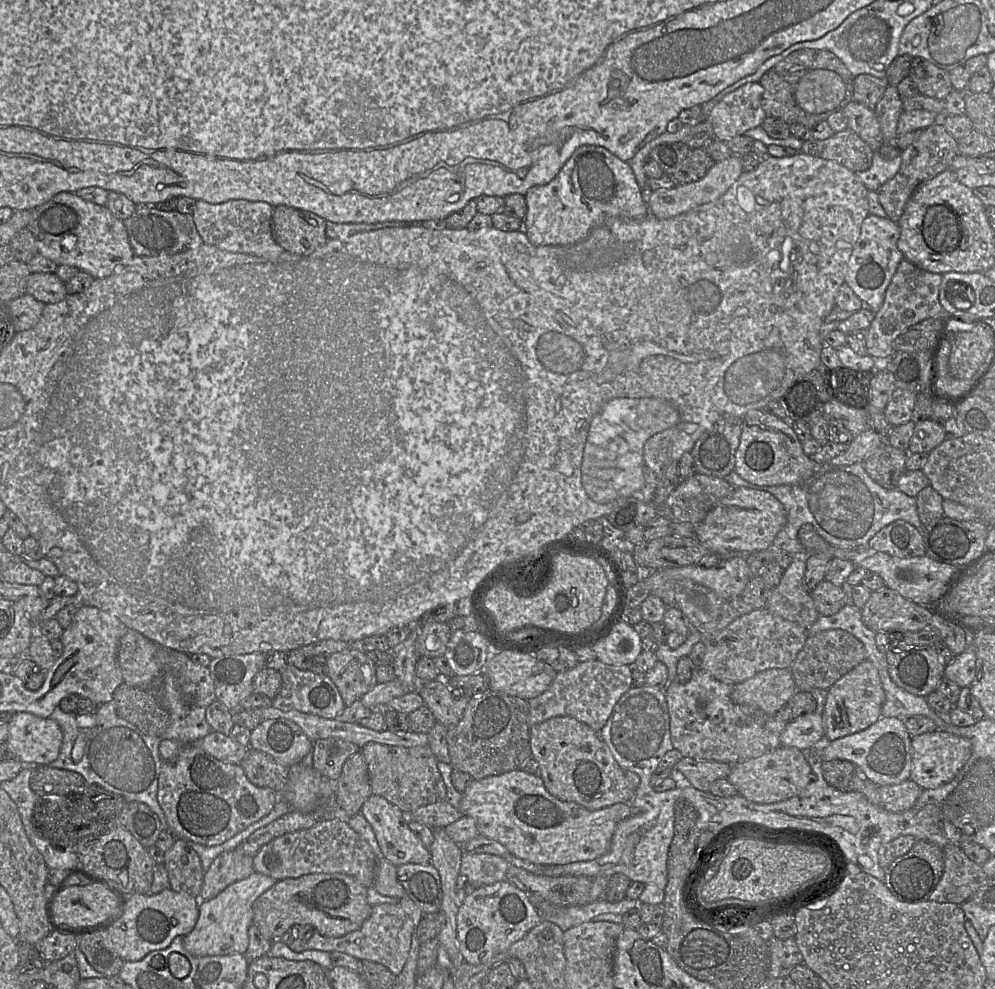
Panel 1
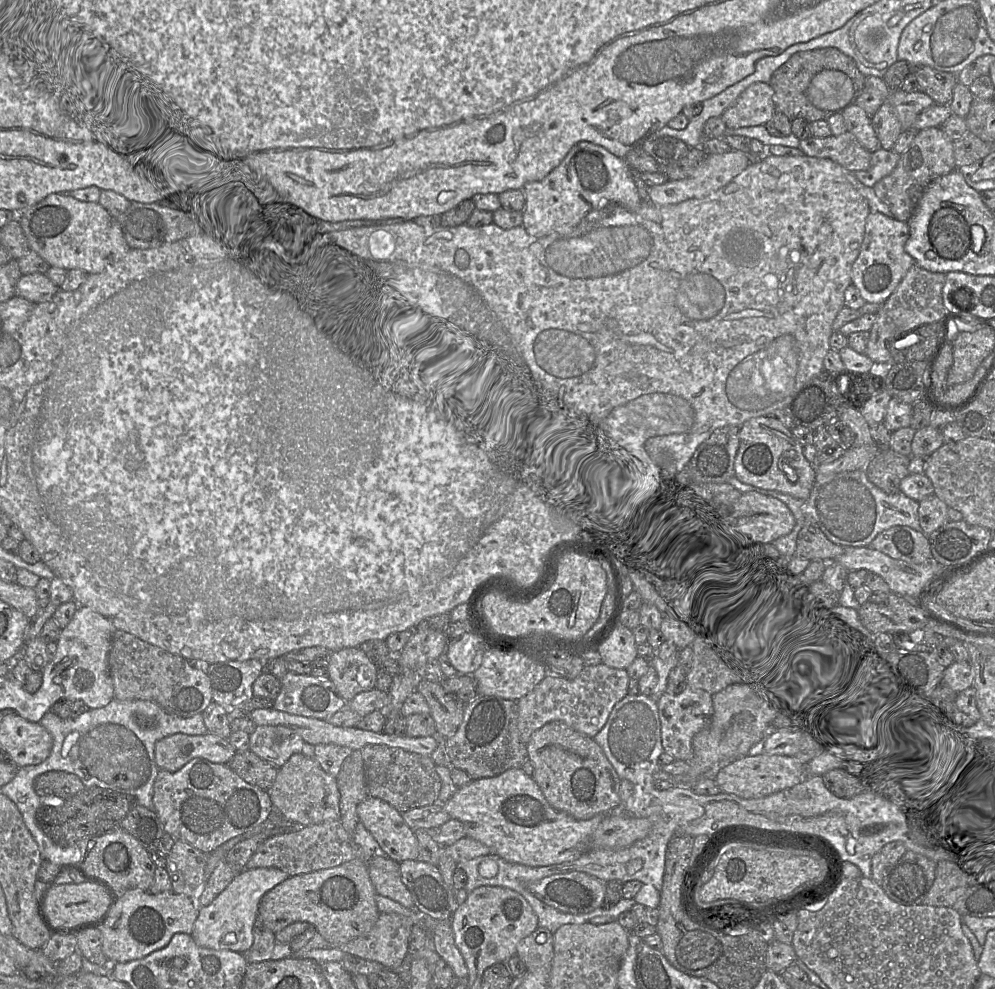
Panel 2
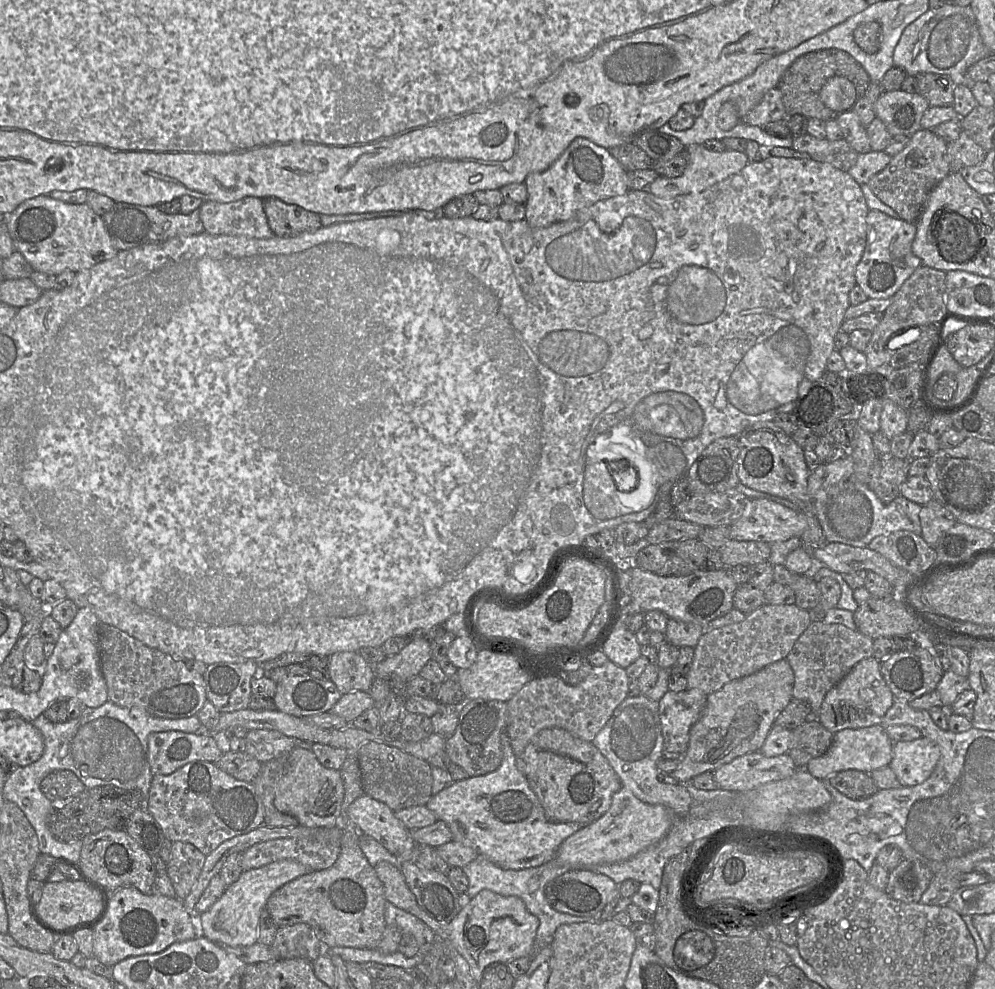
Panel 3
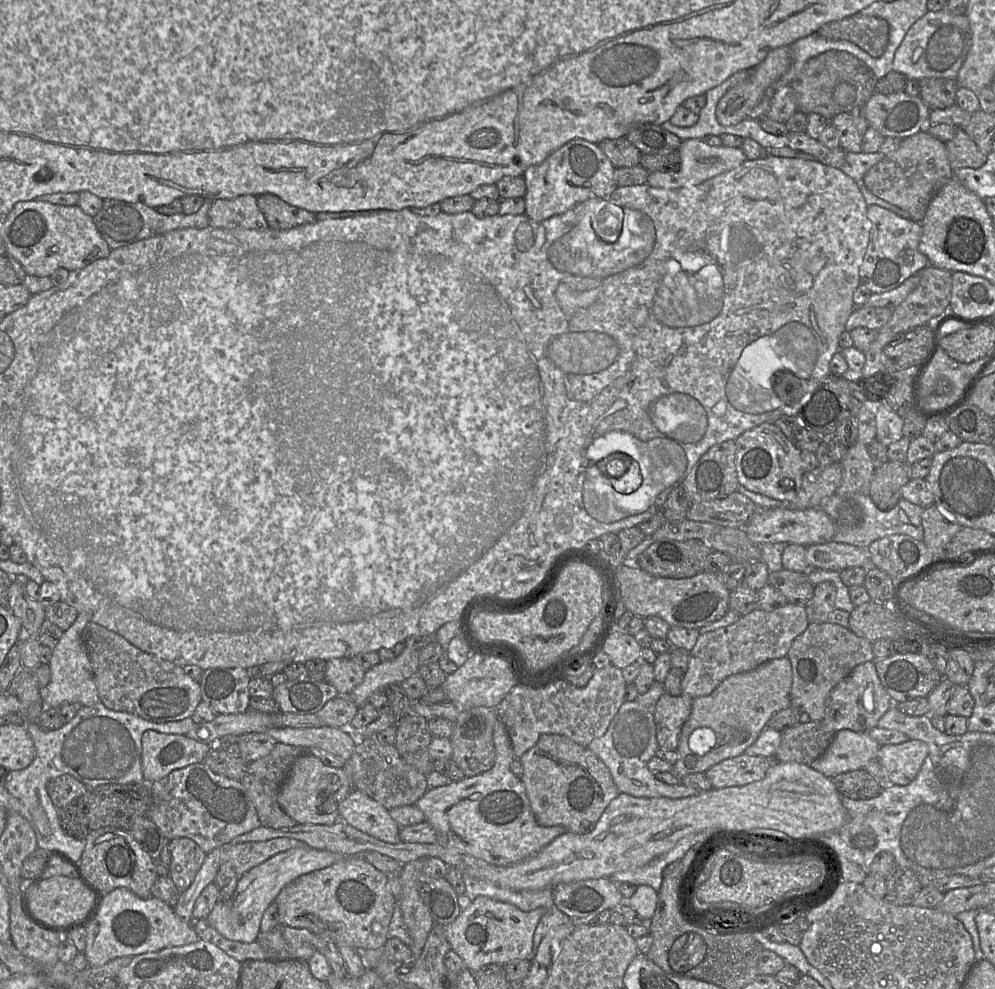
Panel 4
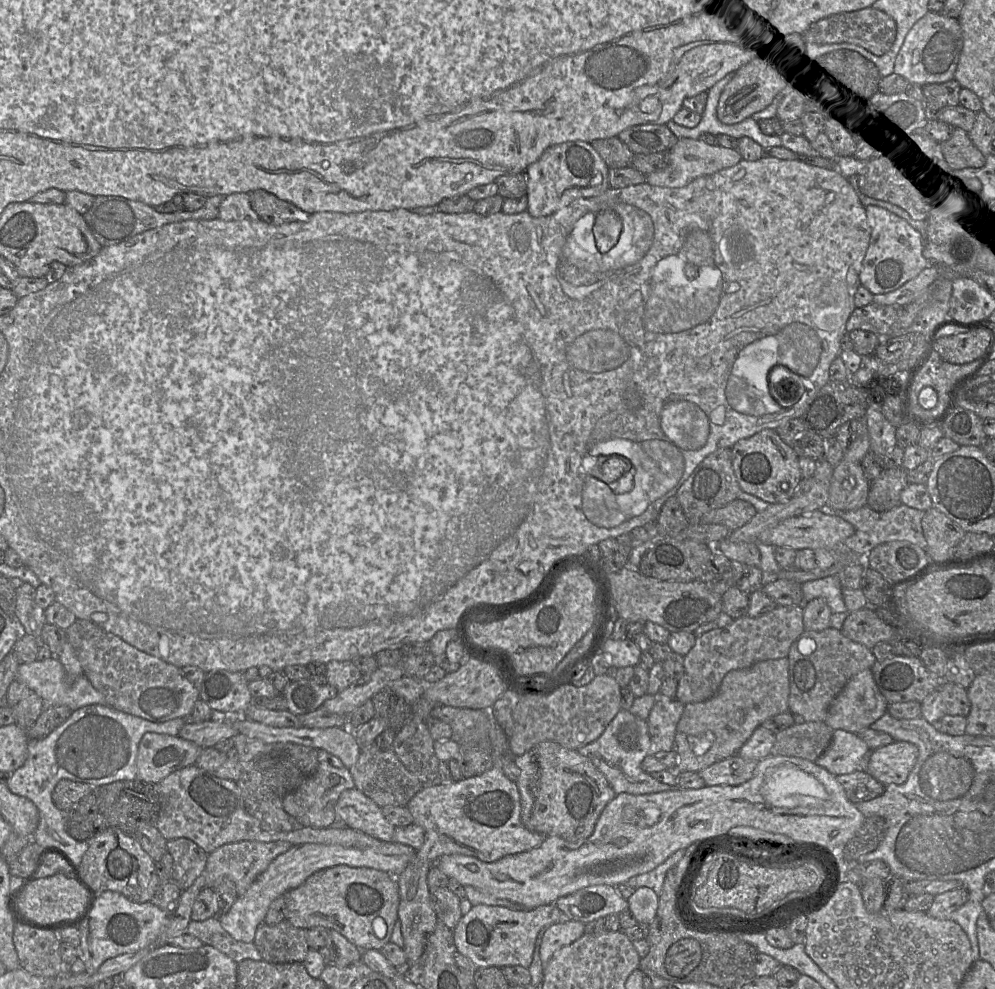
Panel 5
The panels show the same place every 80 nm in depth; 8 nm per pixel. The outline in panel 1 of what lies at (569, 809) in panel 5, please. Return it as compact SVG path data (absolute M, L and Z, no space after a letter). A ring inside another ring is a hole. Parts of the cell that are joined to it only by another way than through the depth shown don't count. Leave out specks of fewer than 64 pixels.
M557 716L530 727L531 757L538 763L538 775L546 790L555 798L572 802L594 811L617 803L630 803L635 790L626 780L624 771L613 758L599 733L585 723L569 716Z

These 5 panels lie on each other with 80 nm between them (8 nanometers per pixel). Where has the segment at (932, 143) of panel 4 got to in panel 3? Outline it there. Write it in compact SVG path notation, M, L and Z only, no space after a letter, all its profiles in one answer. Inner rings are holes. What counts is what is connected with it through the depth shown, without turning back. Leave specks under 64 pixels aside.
M920 129L910 136L903 150L891 157L889 164L883 170L871 177L868 186L875 196L890 206L901 219L916 223L923 212L930 192L950 172L948 143L936 135L932 129Z

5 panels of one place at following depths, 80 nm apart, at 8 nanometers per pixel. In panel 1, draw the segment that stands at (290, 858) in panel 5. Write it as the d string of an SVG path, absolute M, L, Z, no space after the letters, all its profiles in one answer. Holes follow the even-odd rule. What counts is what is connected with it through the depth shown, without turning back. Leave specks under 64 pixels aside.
M255 871L247 878L232 883L214 898L199 900L198 920L192 931L183 937L184 948L199 957L245 954L249 944L248 928L252 924L253 903L276 882L276 879Z

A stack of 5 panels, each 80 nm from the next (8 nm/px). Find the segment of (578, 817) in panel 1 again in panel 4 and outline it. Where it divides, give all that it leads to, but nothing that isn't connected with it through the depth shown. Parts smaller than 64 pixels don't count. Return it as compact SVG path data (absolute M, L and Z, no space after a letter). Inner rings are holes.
M499 718L494 725L493 743L495 763L490 770L428 789L415 805L435 829L436 843L455 849L467 859L506 867L535 855L566 830L562 826L543 827L536 822L525 787L510 770L515 756L507 727Z

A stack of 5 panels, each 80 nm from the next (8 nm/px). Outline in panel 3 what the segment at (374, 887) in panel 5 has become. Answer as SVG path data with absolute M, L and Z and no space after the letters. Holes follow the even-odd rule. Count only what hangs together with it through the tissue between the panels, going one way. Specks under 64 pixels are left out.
M350 752L339 770L344 784L340 828L343 829L339 858L330 868L302 875L272 893L266 910L277 927L306 923L314 929L325 948L375 949L386 922L383 884L360 849L360 832L347 817L348 807L364 794L361 771L355 753Z

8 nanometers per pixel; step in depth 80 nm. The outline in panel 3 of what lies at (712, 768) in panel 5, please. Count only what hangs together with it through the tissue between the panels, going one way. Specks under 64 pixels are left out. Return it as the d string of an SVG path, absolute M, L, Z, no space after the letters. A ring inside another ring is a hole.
M760 751L735 758L713 771L717 787L732 792L745 792L763 784L790 777L799 769L786 753L765 756Z

